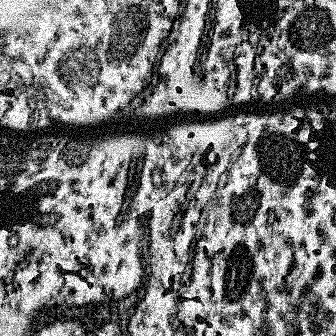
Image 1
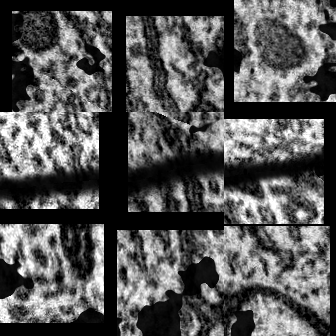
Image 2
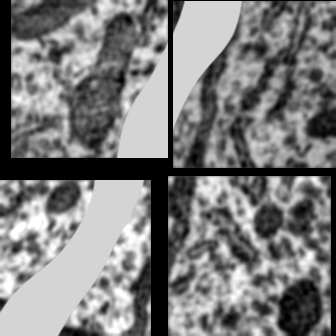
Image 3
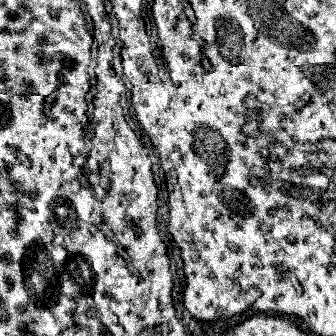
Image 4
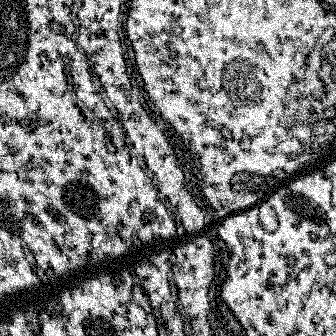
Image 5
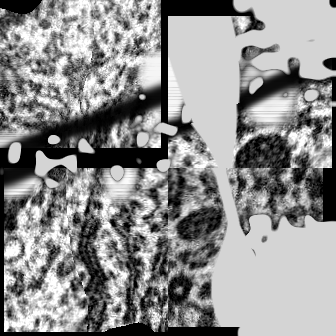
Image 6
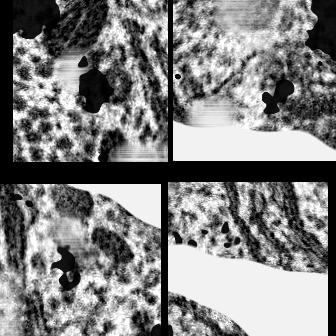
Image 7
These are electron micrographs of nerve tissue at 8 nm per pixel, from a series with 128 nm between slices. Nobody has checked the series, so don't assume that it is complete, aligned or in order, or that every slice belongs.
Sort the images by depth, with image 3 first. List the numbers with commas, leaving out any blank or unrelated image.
3, 4, 2, 1, 7, 6, 5

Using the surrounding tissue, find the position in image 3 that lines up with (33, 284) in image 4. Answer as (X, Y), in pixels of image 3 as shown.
(313, 308)

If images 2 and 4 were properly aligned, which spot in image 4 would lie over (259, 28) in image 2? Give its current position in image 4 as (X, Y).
(253, 13)

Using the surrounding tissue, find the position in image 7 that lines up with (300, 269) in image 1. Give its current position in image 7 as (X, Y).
(56, 130)

